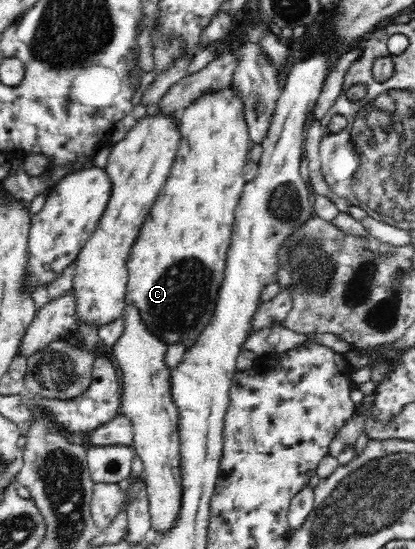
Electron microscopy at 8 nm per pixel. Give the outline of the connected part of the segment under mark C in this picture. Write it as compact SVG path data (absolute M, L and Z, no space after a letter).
M233 80L225 90L199 94L176 115L175 127L179 129L175 160L127 259L129 284L126 305L135 303L147 329L160 336L167 345L185 343L191 347L209 324L216 306L216 297L224 278L226 252L231 242L235 206L247 183L245 166L253 142L248 133L242 96L233 85Z

